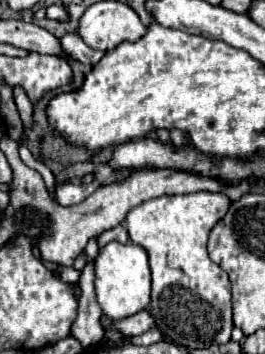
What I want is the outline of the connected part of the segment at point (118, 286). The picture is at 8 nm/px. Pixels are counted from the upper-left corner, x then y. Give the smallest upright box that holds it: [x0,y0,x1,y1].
[96,243,150,321]

